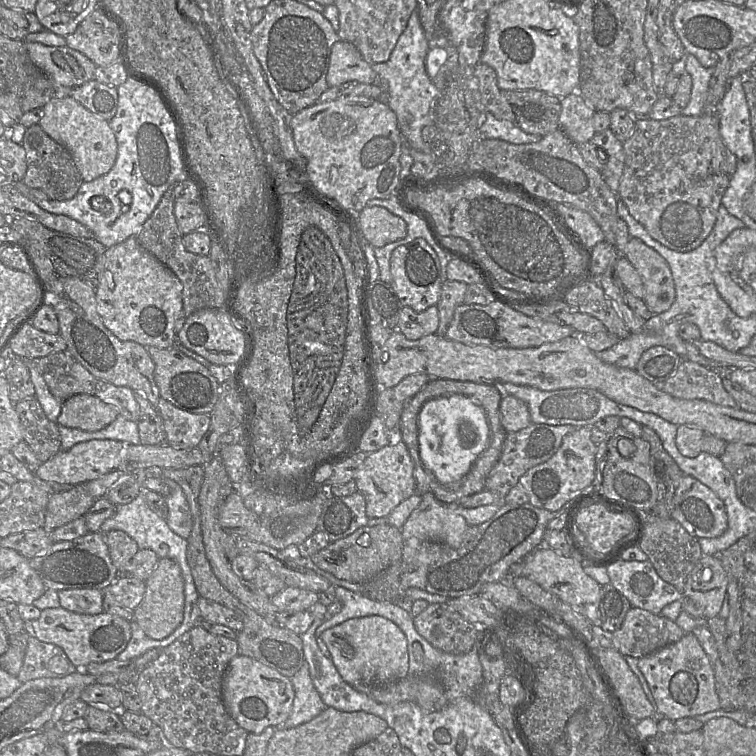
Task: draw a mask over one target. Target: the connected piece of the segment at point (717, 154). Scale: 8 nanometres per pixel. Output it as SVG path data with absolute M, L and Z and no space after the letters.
M729 57L713 68L703 112L698 116L678 115L666 120L638 117L632 135L623 143L623 174L617 192L631 216L649 235L665 247L678 252L697 248L709 235L717 219L722 197L737 168L737 157L723 143L720 135L718 105L728 86Z

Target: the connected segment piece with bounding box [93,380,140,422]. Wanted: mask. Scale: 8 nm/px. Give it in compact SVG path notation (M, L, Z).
M98 380L93 395L115 407L121 416L130 421L138 422L140 409L132 389Z

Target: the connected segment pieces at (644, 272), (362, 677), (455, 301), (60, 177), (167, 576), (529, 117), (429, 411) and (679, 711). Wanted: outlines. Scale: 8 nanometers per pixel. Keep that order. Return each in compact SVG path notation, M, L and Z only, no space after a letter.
M630 237L623 255L641 276L644 303L652 314L667 311L675 301L675 285L667 261L637 238Z
M365 616L349 619L325 630L320 638L327 645L331 660L342 678L358 691L367 693L372 687L390 684L408 676L408 641L403 631L391 620L382 616Z
M449 280L442 284L440 298L436 304L439 322L436 335L445 336L455 309L463 304L467 286L463 282Z
M39 124L26 128L21 145L26 151L27 170L23 182L30 189L41 189L51 200L72 199L84 182L69 151L53 140Z
M160 558L145 583L144 597L133 610L133 617L148 637L161 640L179 627L184 617L184 579L179 564L170 558Z
M479 62L473 71L478 80L478 90L481 102L485 109L499 120L506 120L527 134L536 134L542 137L559 129L559 115L561 112L561 98L544 91L504 90L498 86L495 70L482 62Z
M452 395L425 402L418 414L420 459L440 484L459 482L486 449L490 429L485 411L468 397Z
M693 633L638 660L660 717L675 721L720 709L711 661Z

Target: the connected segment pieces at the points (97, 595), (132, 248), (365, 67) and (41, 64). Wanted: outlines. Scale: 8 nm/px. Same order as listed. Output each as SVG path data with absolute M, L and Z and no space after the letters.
M68 589L57 592L61 608L86 615L96 615L104 612L102 590Z
M136 237L106 248L98 286L95 289L96 310L105 327L121 341L133 341L144 347L171 348L182 326L182 284L177 276L151 253L145 250Z
M340 39L334 43L327 72L329 87L351 81L372 84L376 83L377 80L376 72L362 58L352 43Z
M27 42L25 45L33 64L60 86L75 88L94 77L97 66L79 51L37 42Z

